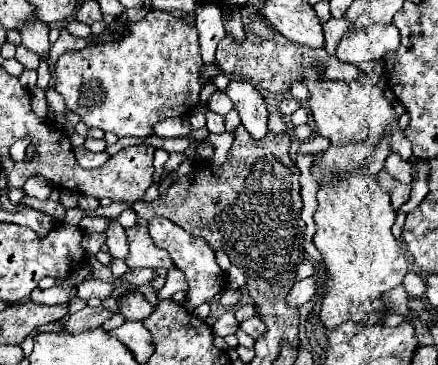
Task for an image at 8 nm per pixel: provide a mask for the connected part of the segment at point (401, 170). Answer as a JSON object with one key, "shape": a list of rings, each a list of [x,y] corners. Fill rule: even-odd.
{"shape":[[[390,152],[388,154],[384,168],[388,170],[390,176],[398,178],[400,182],[404,182],[404,184],[410,184],[412,182],[412,178],[410,178],[410,164],[406,160],[402,160],[396,152]]]}

